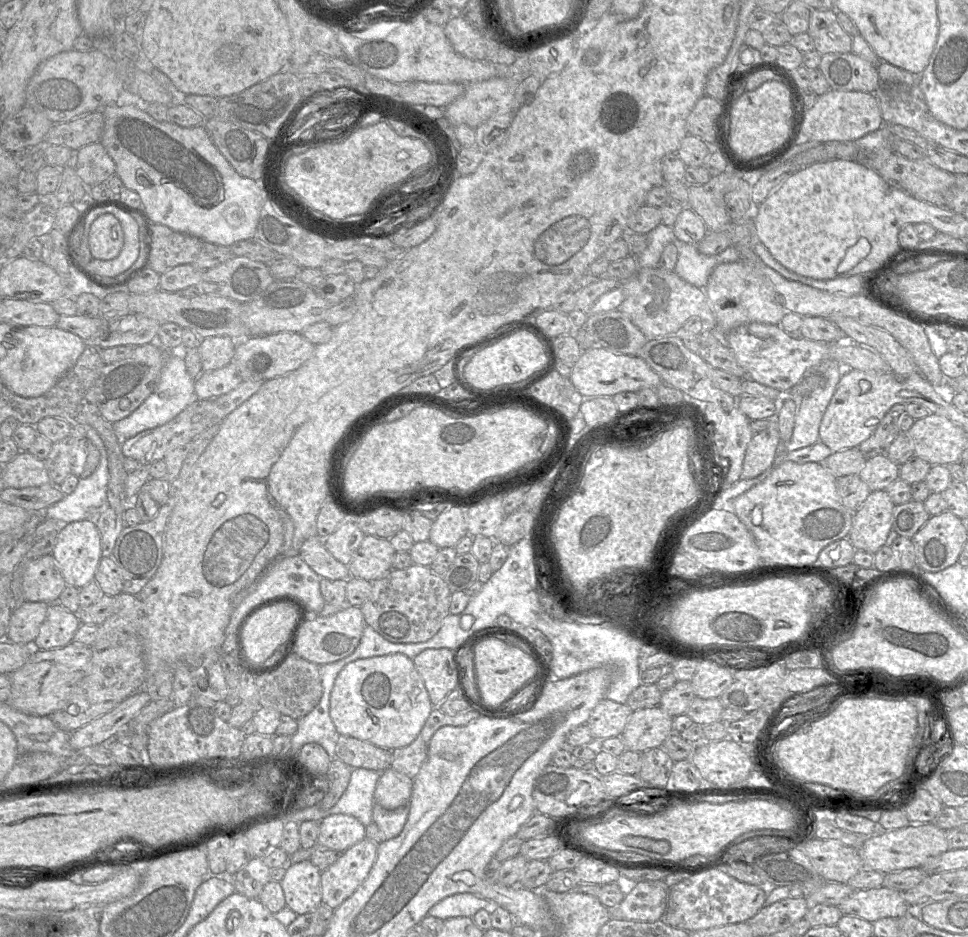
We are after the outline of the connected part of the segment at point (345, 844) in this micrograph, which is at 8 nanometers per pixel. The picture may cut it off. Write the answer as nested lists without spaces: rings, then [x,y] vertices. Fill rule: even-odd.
[[[333,814],[319,822],[317,845],[344,852],[365,838],[366,827],[355,817]]]

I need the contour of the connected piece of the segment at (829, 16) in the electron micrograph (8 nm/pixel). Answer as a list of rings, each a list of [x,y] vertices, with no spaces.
[[[813,9],[807,33],[821,55],[852,52],[852,36],[839,23],[835,9]]]

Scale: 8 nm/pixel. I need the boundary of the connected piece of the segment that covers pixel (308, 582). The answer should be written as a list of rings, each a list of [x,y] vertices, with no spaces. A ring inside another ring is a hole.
[[[291,556],[280,559],[280,562],[266,573],[262,573],[255,581],[255,589],[233,611],[229,624],[225,630],[225,636],[233,633],[241,617],[249,610],[259,606],[263,602],[276,598],[288,598],[294,601],[303,610],[306,616],[319,615],[325,600],[320,592],[320,577],[299,556]]]

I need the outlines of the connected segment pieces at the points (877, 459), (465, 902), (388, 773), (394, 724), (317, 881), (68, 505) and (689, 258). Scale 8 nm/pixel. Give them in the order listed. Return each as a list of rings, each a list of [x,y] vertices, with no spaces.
[[[881,453],[867,458],[859,477],[869,486],[871,491],[885,490],[899,479],[900,466]]]
[[[466,892],[444,898],[431,907],[428,914],[443,920],[452,917],[473,918],[476,912],[481,909],[485,909],[491,914],[496,907],[501,906],[495,904],[495,902],[490,902],[479,895]]]
[[[389,767],[381,773],[374,792],[374,802],[386,810],[408,805],[413,779]]]
[[[401,653],[358,659],[337,675],[330,694],[330,717],[339,736],[350,736],[387,750],[410,745],[421,732],[433,705],[413,660]]]
[[[310,859],[288,862],[280,883],[286,906],[297,915],[313,912],[322,904],[321,871]]]
[[[92,427],[84,429],[88,438],[100,452],[100,462],[96,470],[87,478],[79,479],[75,490],[60,501],[44,510],[43,517],[63,524],[94,517],[107,505],[109,482],[108,457],[105,444]]]
[[[680,244],[674,272],[689,284],[704,289],[715,267],[739,260],[740,254],[736,247],[729,247],[715,256],[706,256],[698,251],[697,245]]]

